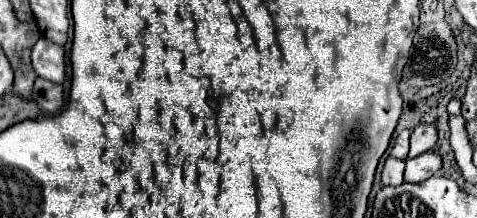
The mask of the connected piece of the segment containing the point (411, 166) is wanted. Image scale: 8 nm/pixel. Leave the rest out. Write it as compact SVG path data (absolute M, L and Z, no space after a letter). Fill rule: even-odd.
M434 150L420 154L416 158L406 158L404 182L424 182L426 178L438 174L440 168L442 168L442 160L440 160L438 152L434 152Z

